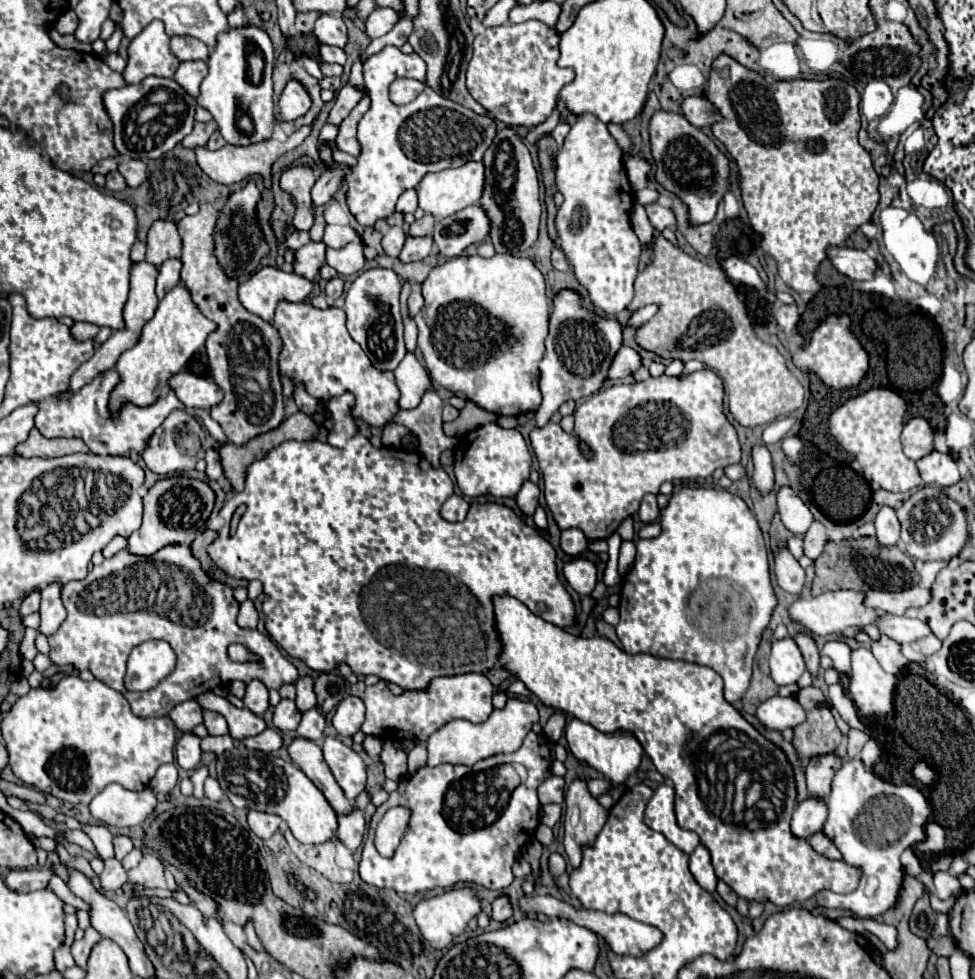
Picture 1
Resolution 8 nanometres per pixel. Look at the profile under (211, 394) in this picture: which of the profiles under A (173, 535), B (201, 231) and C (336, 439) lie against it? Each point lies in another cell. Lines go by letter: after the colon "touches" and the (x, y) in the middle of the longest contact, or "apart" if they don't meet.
A: apart
B: touches (219, 388)
C: apart

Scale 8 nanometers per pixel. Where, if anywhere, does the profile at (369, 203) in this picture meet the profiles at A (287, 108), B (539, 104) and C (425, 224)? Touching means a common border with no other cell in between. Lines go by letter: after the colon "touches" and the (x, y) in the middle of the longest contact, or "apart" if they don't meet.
A: apart
B: touches (493, 118)
C: apart

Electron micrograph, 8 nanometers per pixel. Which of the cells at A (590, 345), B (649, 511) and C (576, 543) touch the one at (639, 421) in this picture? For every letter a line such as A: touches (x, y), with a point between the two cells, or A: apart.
A: touches (590, 394)
B: touches (643, 497)
C: touches (580, 531)

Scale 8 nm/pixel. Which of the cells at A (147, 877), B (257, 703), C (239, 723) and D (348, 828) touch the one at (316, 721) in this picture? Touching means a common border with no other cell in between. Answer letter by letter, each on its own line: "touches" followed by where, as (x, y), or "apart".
A: apart
B: apart
C: apart
D: apart

